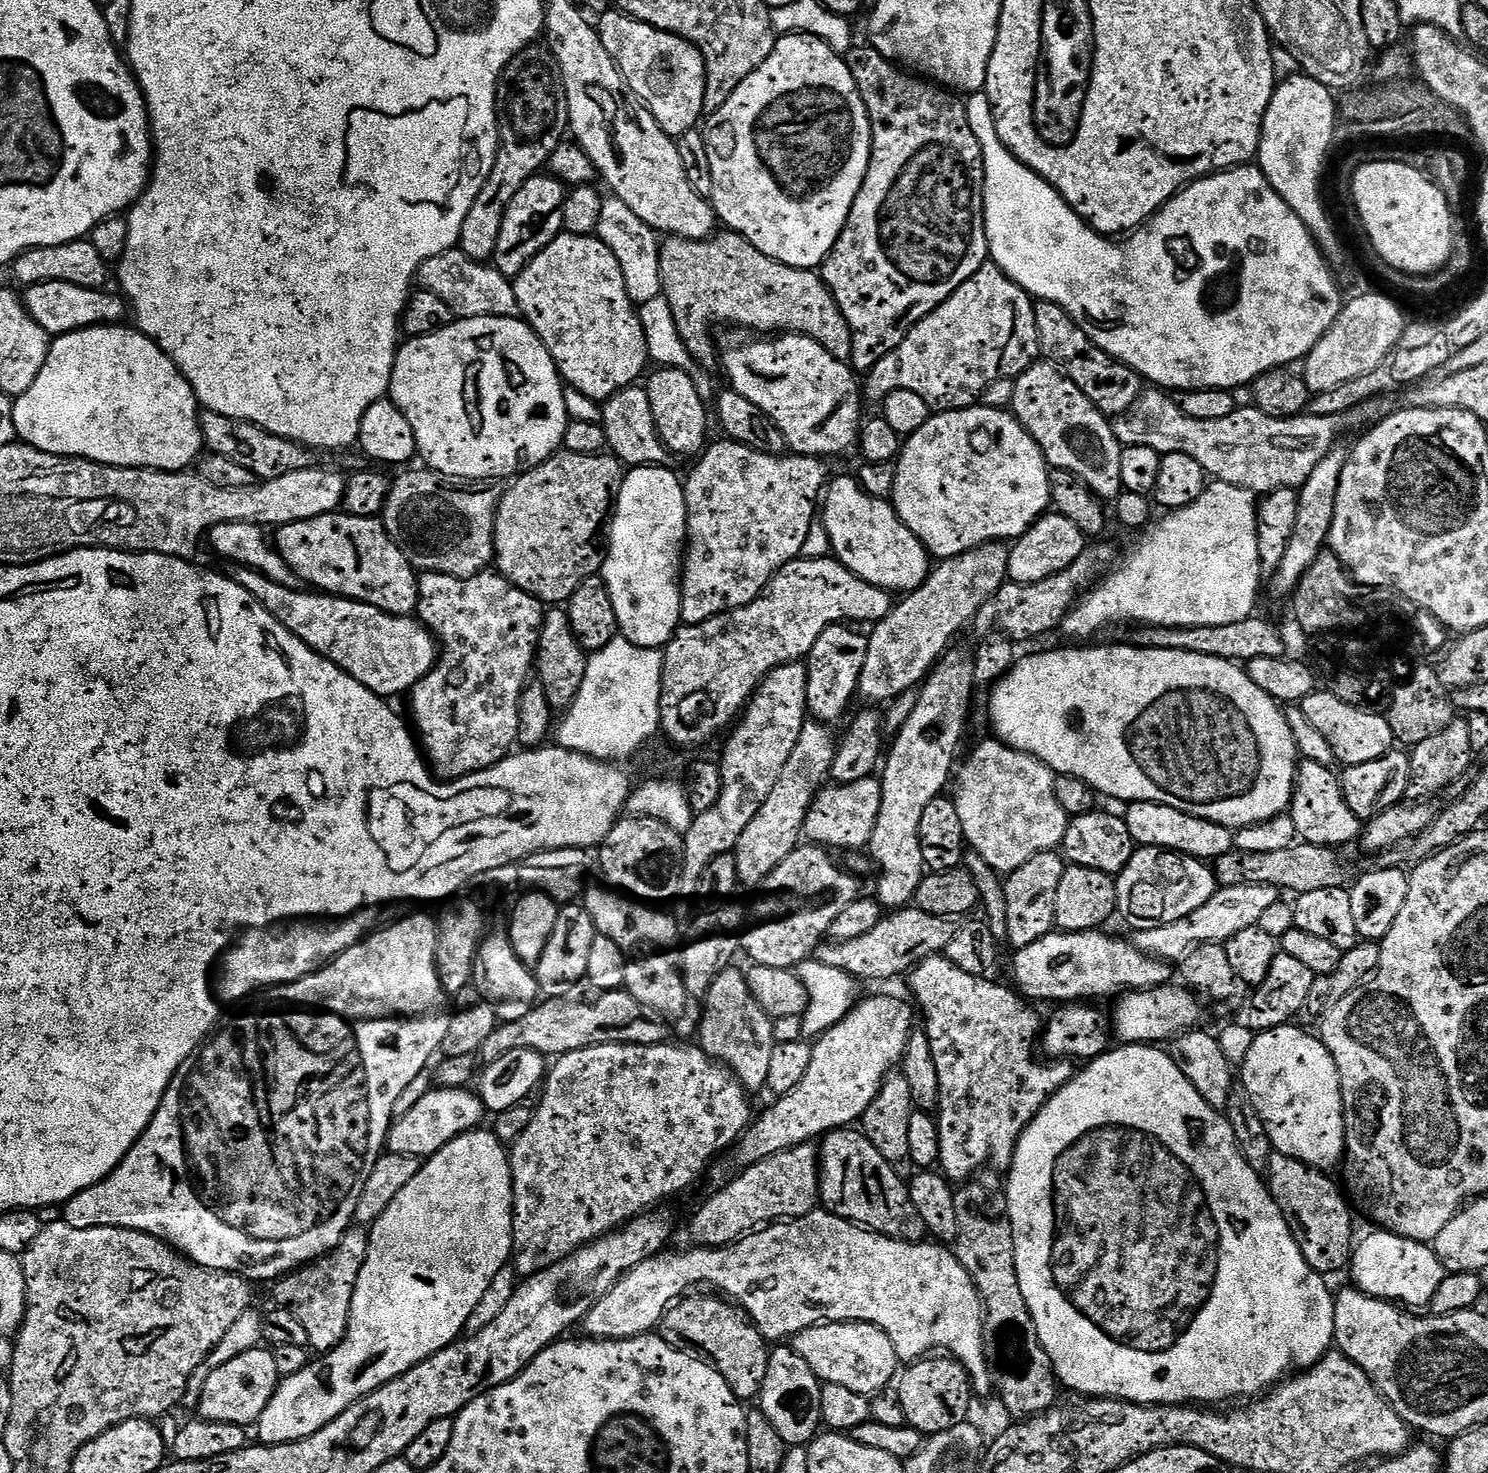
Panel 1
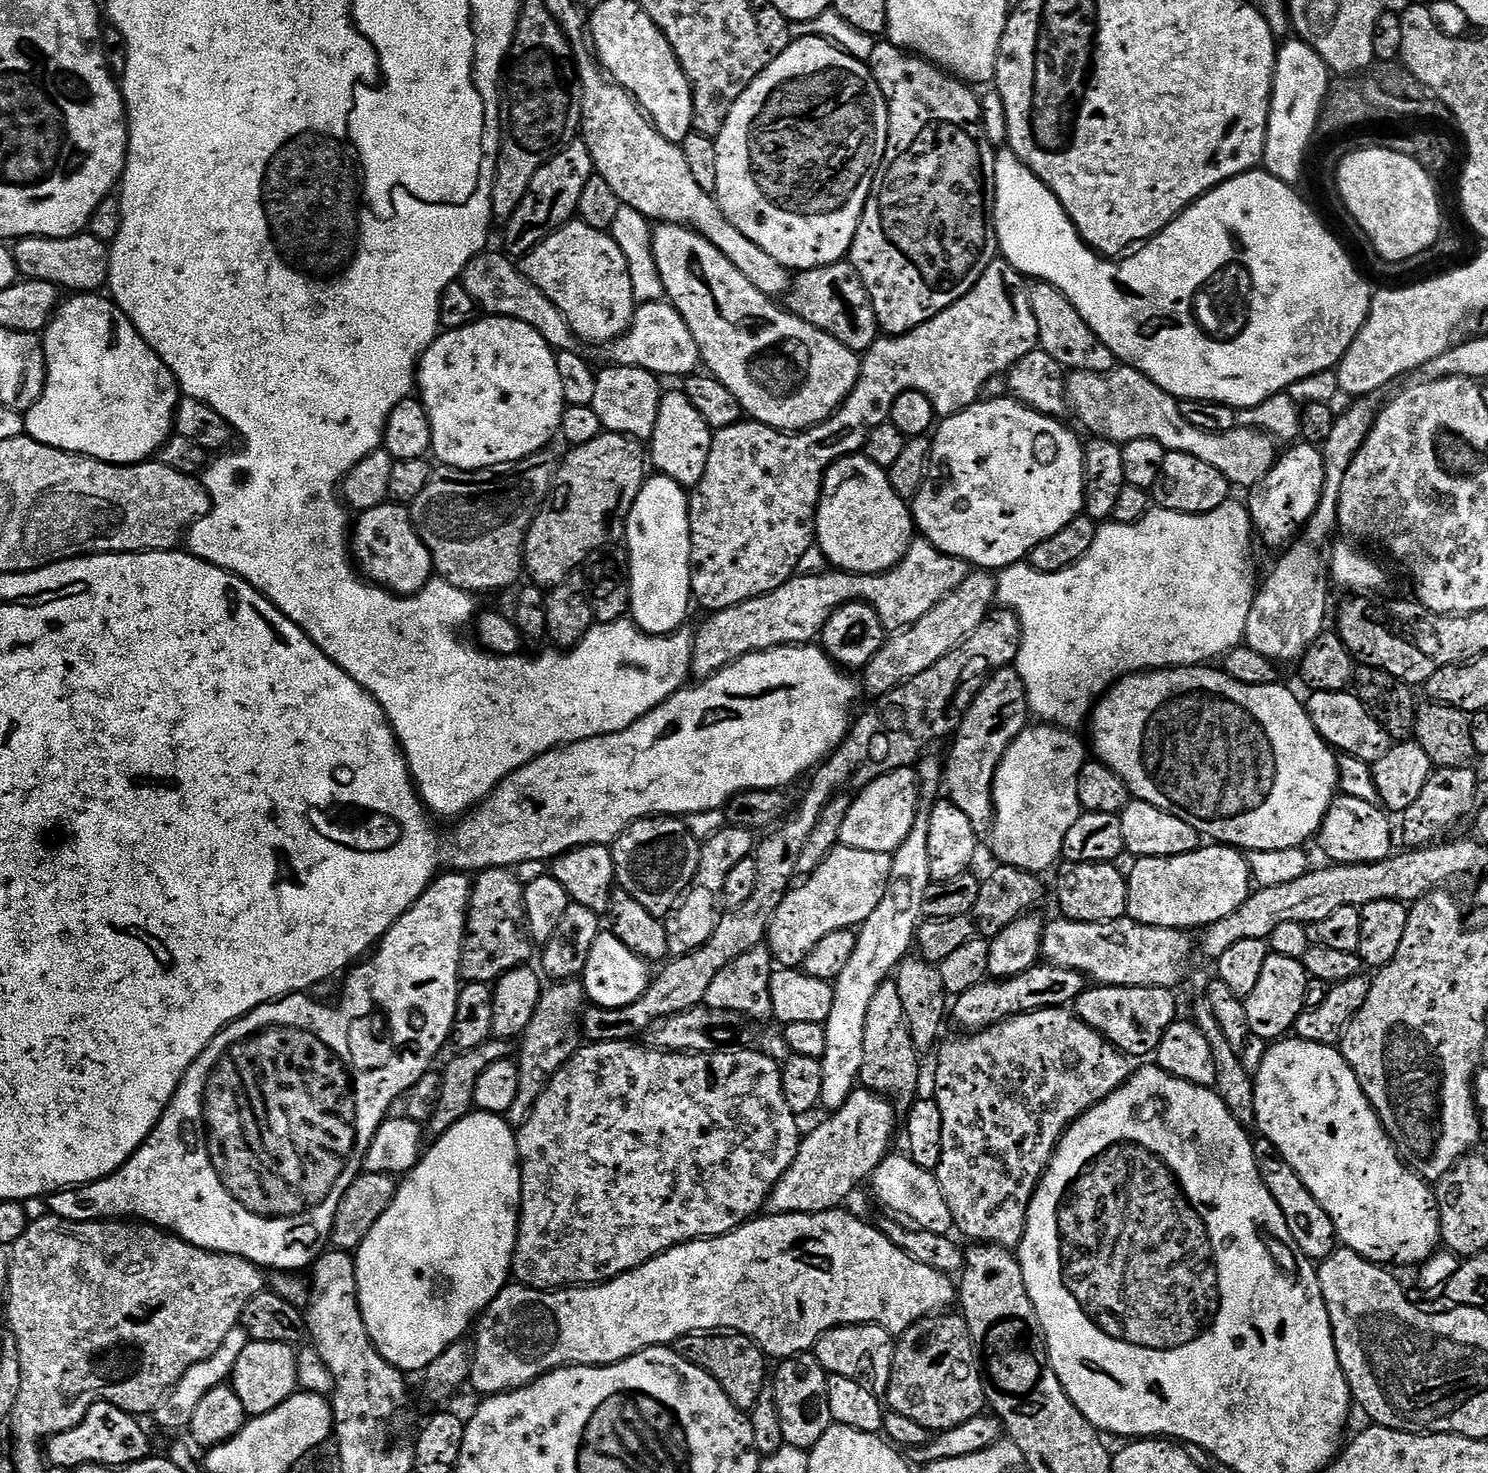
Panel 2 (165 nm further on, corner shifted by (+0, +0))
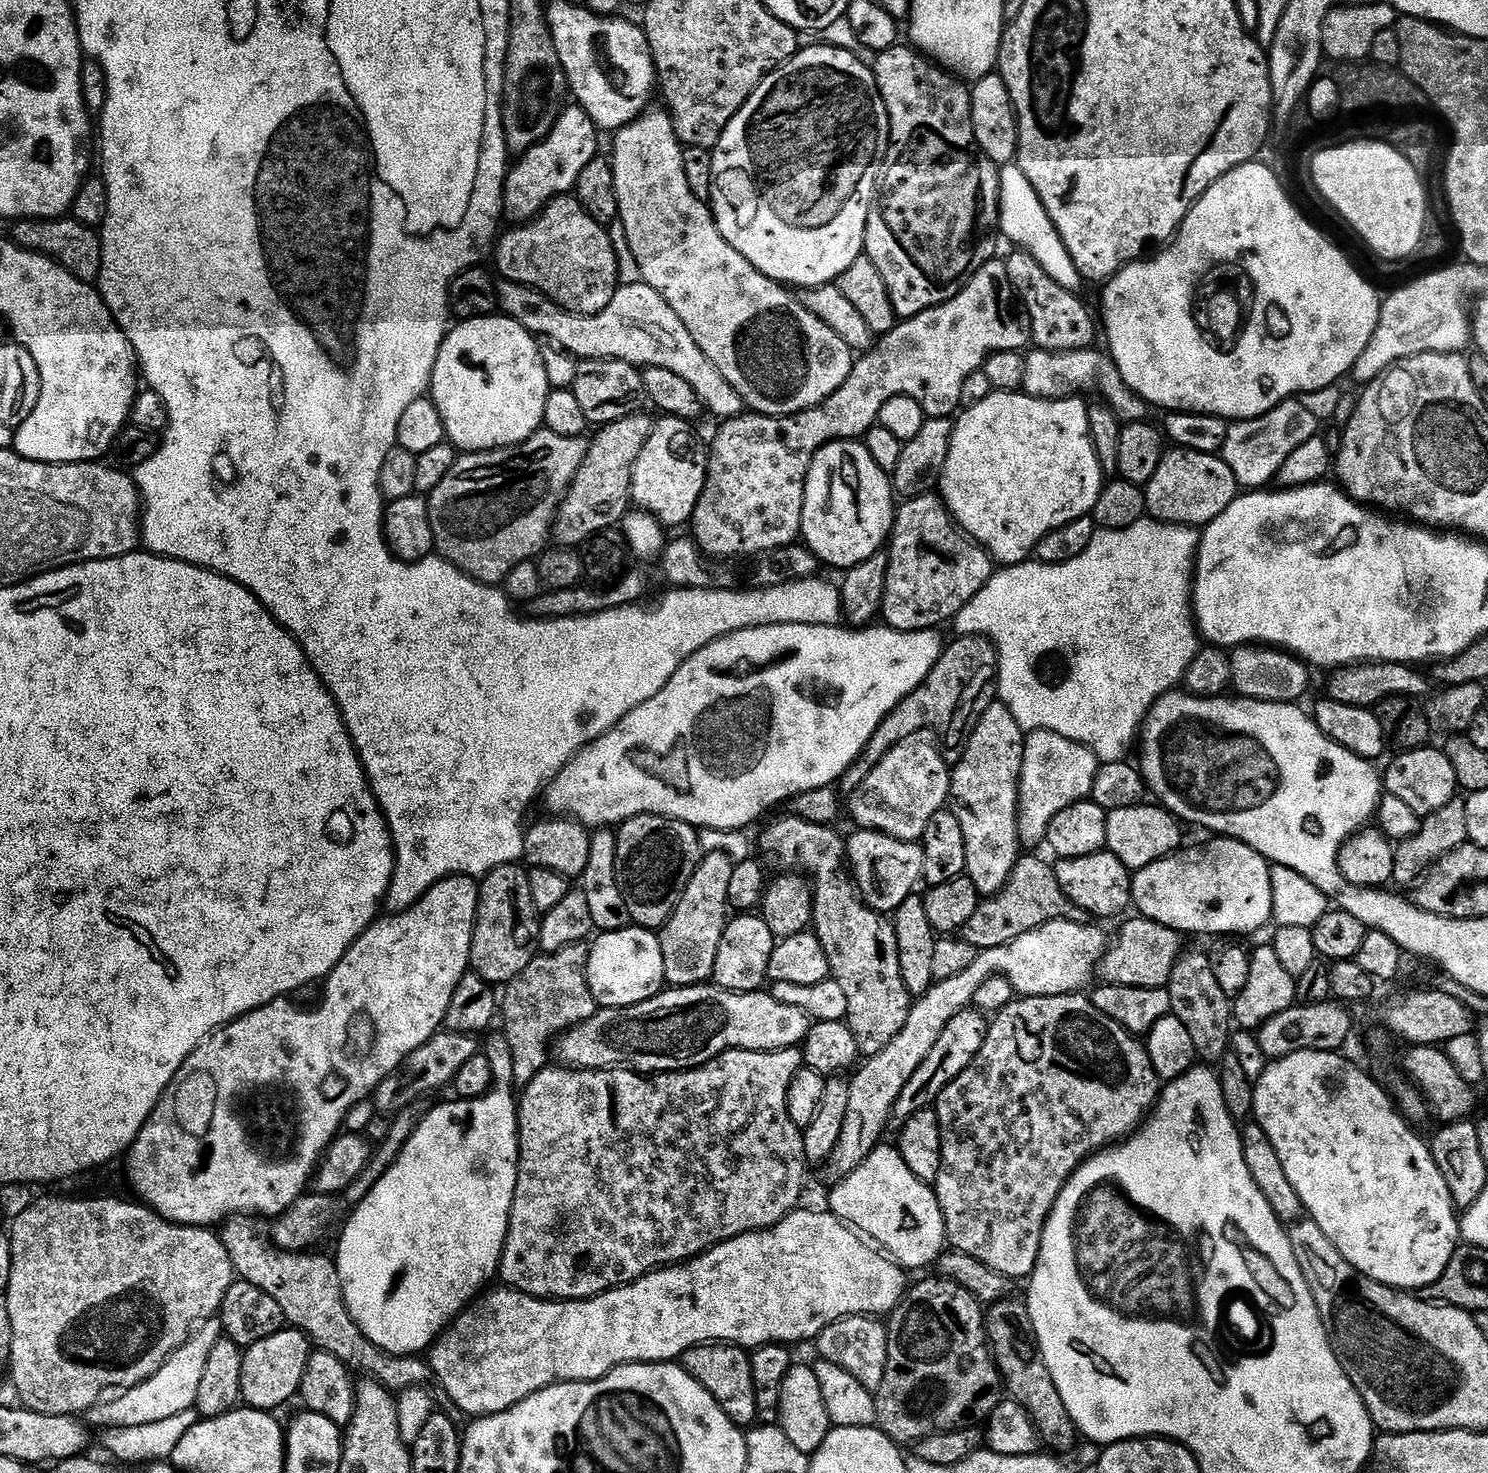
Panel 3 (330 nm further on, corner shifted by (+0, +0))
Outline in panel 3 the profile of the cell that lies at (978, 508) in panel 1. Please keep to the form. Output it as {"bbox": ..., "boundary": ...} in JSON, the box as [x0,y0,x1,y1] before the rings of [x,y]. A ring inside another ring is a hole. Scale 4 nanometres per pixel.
{"bbox":[938,390,1106,566],"boundary":[[[993,390],[990,398],[982,398],[982,402],[978,402],[978,406],[964,408],[955,417],[952,425],[950,454],[946,458],[944,473],[940,476],[938,492],[944,504],[947,505],[952,519],[964,531],[964,535],[972,537],[977,544],[981,544],[997,565],[1007,566],[1025,563],[1035,553],[1038,542],[1042,542],[1042,538],[1046,538],[1046,534],[1066,526],[1078,518],[1095,513],[1096,503],[1100,497],[1100,491],[1104,489],[1105,483],[1106,473],[1096,453],[1094,438],[1090,430],[1088,404],[1085,401],[1080,401],[1080,398],[1076,396],[1066,396],[1063,400],[1043,400],[1040,396],[1029,396],[1023,390],[1013,390],[1011,392]]]}

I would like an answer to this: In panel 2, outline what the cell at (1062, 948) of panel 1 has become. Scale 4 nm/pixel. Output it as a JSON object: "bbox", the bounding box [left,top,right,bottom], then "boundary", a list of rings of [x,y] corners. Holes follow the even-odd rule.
{"bbox":[950,962,1082,1030],"boundary":[[[1038,962],[1033,968],[1008,980],[988,978],[984,983],[966,990],[961,996],[955,997],[950,1008],[950,1016],[964,1027],[961,1029],[979,1030],[999,1024],[1009,1016],[1019,1016],[1022,1012],[1036,1012],[1039,1008],[1071,1005],[1081,991],[1082,977],[1079,972],[1069,968],[1059,968],[1057,964]]]}

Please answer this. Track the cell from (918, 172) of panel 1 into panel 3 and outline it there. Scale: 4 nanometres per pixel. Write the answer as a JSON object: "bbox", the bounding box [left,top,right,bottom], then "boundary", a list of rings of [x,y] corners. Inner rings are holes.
{"bbox":[864,47,998,318],"boundary":[[[907,47],[888,48],[874,60],[876,85],[886,102],[892,138],[864,235],[864,251],[884,279],[893,310],[900,318],[917,316],[957,296],[981,266],[997,255],[996,236],[998,240],[993,209],[991,212],[980,205],[984,171],[990,164],[974,138],[969,85],[925,58],[915,47]]]}

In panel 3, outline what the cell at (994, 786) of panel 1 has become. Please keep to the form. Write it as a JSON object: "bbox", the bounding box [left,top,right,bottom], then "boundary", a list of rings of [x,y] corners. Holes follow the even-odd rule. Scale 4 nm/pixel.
{"bbox":[1020,732,1101,846],"boundary":[[[1053,732],[1027,733],[1024,744],[1025,758],[1020,778],[1020,840],[1026,846],[1043,845],[1054,818],[1058,818],[1062,810],[1091,797],[1101,763],[1095,752],[1085,744]]]}

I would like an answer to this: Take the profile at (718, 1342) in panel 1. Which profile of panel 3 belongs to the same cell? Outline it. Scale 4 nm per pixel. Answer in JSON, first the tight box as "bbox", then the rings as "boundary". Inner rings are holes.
{"bbox":[682,1342,757,1426],"boundary":[[[723,1342],[699,1344],[698,1347],[691,1348],[689,1352],[684,1353],[682,1367],[711,1394],[714,1402],[718,1402],[718,1406],[722,1406],[724,1413],[735,1424],[752,1426],[757,1423],[752,1358],[745,1349]]]}

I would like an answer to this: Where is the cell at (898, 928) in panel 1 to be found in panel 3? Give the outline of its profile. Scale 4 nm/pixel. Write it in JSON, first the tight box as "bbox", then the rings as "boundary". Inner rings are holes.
{"bbox":[962,855,1086,950],"boundary":[[[1021,855],[1012,872],[1012,879],[1007,887],[996,896],[989,896],[981,903],[980,909],[966,922],[962,929],[962,939],[970,942],[978,950],[1002,946],[1014,942],[1022,934],[1034,930],[1038,926],[1046,926],[1046,922],[1069,920],[1085,923],[1086,914],[1062,890],[1056,877],[1056,869],[1050,863],[1039,860],[1036,856]]]}

